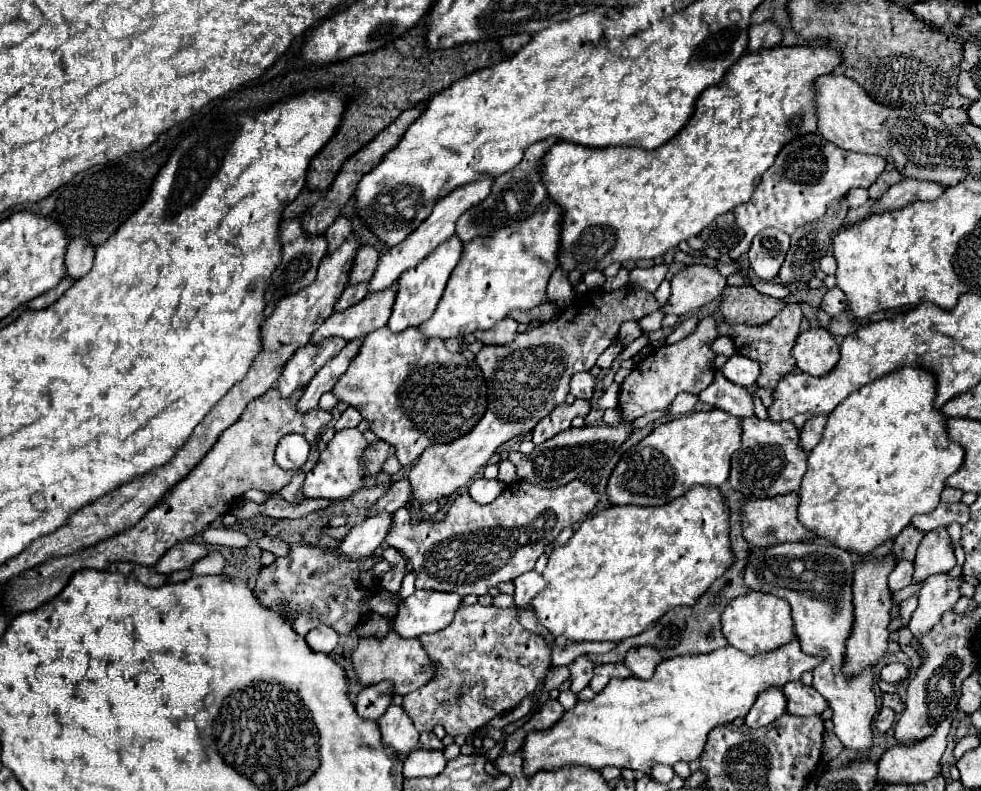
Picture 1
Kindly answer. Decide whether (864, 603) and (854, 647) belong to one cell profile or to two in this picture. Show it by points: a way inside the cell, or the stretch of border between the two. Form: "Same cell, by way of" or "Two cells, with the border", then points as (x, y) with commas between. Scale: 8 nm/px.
Same cell, by way of (864, 626)

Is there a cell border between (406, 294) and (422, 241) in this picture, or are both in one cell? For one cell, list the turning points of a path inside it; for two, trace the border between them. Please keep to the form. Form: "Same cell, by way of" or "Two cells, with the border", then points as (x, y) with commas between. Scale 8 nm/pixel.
Two cells, with the border (395, 286), (396, 281), (403, 272), (416, 268), (431, 252), (434, 252), (441, 244), (444, 244), (454, 235)

